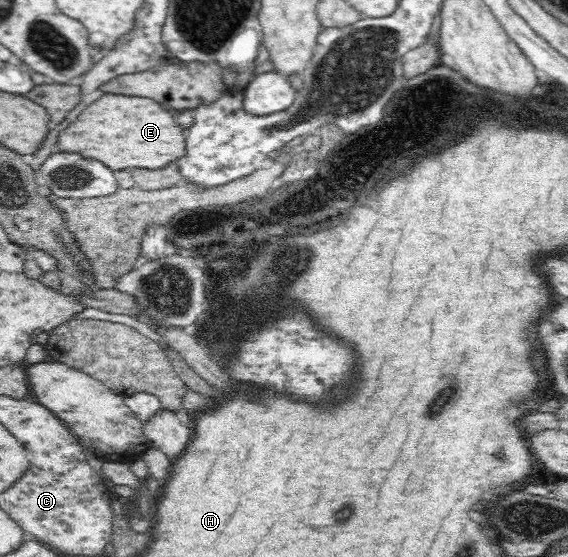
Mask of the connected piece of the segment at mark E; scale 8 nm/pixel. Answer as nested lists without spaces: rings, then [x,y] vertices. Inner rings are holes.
[[[103,95],[99,101],[87,105],[83,113],[59,133],[57,146],[61,152],[81,153],[97,159],[109,169],[163,169],[186,155],[186,137],[175,117],[157,101],[145,97]],[[103,125],[103,129],[101,129]]]

